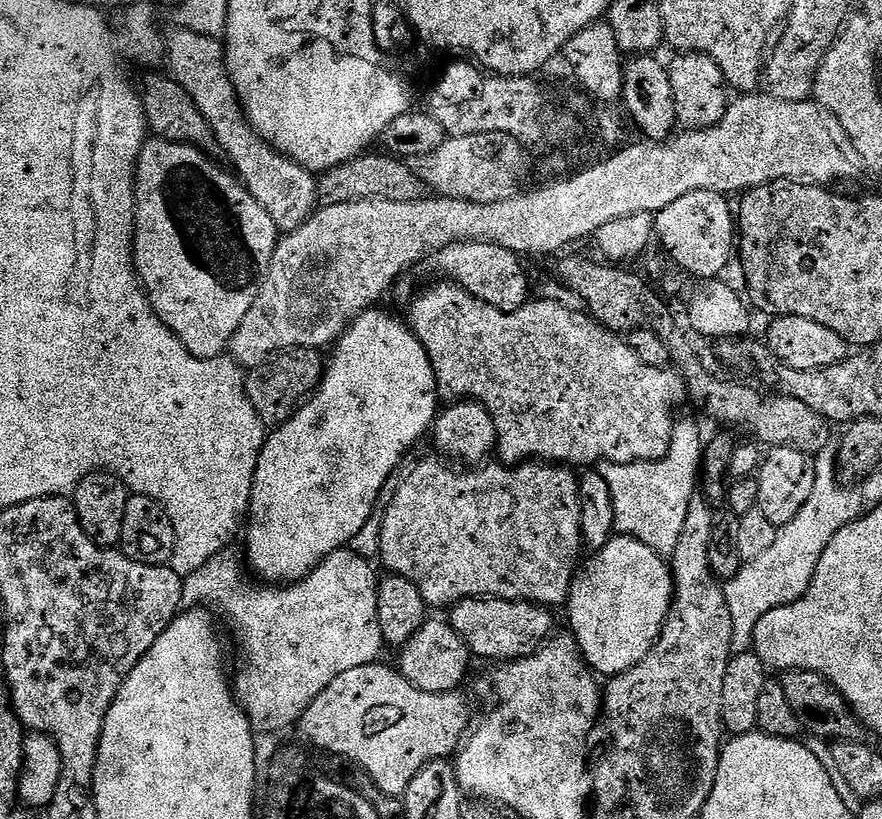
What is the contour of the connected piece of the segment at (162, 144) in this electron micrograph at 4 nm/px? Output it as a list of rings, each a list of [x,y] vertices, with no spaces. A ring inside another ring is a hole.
[[[145,139],[134,160],[134,267],[144,295],[148,297],[148,305],[152,307],[152,313],[184,343],[188,351],[193,352],[195,356],[211,358],[221,355],[229,347],[232,336],[240,325],[241,317],[239,311],[235,312],[232,309],[232,303],[243,288],[253,287],[258,270],[267,268],[268,259],[272,257],[272,249],[276,247],[278,224],[270,214],[266,214],[263,206],[248,193],[248,189],[231,171],[228,173],[215,168],[204,156],[207,155],[201,149],[194,148],[190,144],[181,144],[179,140]]]

